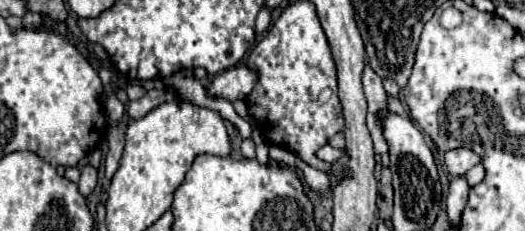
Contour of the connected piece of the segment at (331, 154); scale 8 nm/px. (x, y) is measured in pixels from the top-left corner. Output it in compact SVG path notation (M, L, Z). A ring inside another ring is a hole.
M323 145L323 147L317 151L317 155L319 155L323 161L329 161L329 163L335 163L335 161L345 159L345 153L343 153L341 149L331 147L331 145Z

